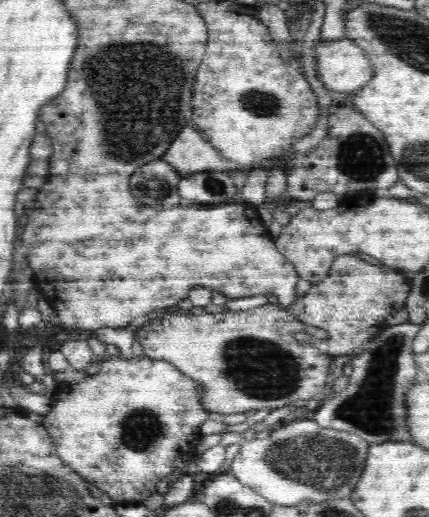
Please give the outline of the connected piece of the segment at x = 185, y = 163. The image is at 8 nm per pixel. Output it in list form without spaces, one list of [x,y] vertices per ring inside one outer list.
[[[185,126],[175,142],[169,146],[163,161],[169,163],[181,177],[207,170],[240,170],[236,162],[225,159],[197,130]]]

